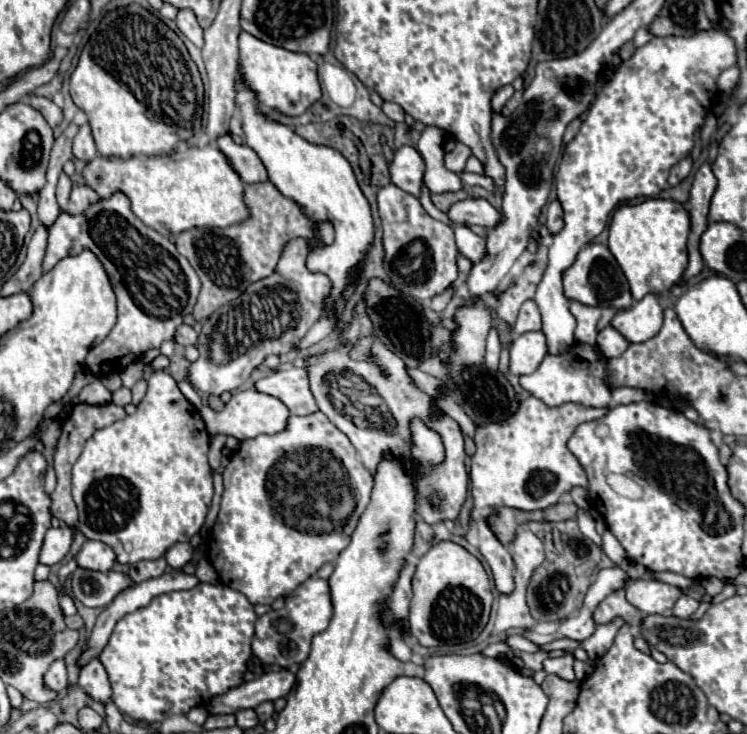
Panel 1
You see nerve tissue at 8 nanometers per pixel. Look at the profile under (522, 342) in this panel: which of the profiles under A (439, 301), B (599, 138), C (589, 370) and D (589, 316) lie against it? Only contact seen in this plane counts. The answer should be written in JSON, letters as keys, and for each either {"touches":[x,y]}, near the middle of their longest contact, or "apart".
{"A":"apart","B":{"touches":[545,340]},"C":{"touches":[535,368]},"D":"apart"}

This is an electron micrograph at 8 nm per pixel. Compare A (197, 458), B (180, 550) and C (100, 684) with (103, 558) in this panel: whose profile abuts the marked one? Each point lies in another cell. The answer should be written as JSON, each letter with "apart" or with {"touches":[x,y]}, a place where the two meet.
{"A":{"touches":[107,545]},"B":"apart","C":"apart"}

